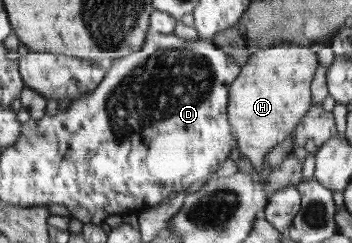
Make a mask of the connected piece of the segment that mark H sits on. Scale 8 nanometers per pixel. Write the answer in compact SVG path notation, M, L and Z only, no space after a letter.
M268 46L242 66L242 72L230 87L228 114L238 137L238 149L254 166L261 166L265 155L283 143L311 109L311 85L317 71L319 57L307 46Z

